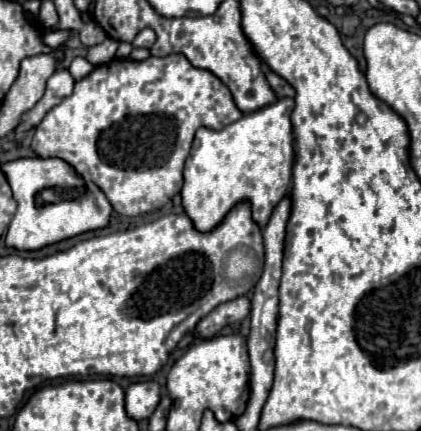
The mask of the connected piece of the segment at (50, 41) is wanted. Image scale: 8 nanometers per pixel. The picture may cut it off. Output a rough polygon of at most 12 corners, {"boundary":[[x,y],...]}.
{"boundary":[[53,30],[45,33],[43,43],[51,48],[64,44],[69,30]]}

